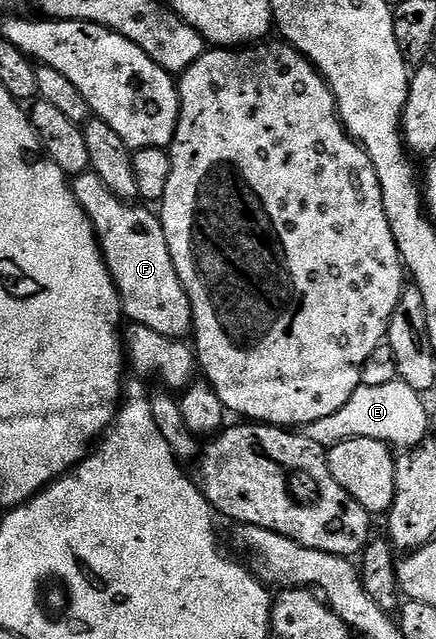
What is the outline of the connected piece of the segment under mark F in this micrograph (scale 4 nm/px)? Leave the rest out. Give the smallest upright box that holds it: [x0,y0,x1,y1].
[73,173,192,339]

